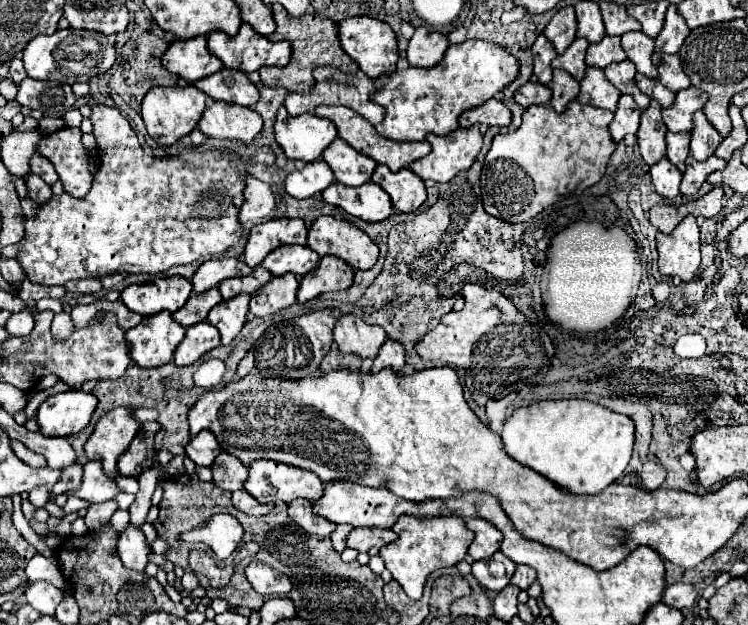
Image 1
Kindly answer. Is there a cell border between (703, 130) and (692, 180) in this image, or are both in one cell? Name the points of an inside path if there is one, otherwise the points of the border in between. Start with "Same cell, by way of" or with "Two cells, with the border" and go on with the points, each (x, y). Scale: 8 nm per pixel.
Two cells, with the border (690, 155), (693, 156), (695, 160), (701, 162), (704, 162), (705, 160), (707, 160), (707, 158), (710, 158), (711, 156), (715, 155)

